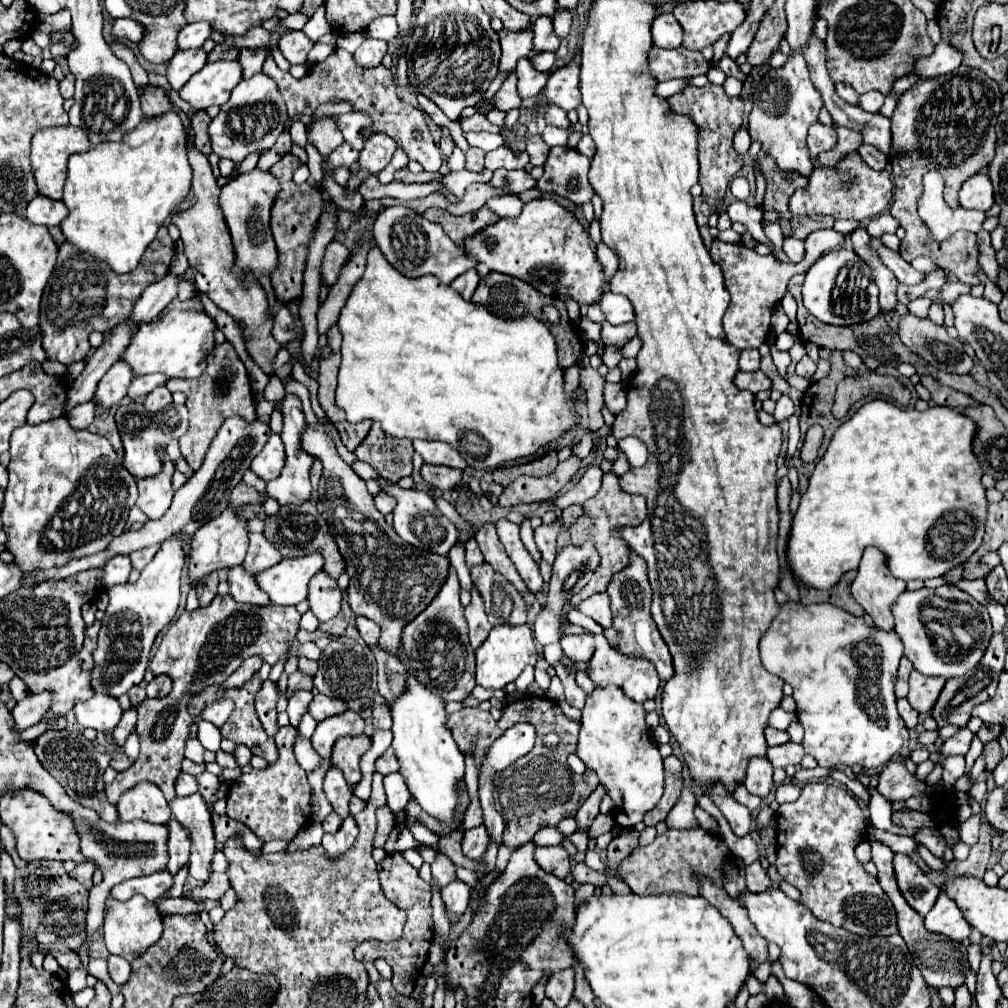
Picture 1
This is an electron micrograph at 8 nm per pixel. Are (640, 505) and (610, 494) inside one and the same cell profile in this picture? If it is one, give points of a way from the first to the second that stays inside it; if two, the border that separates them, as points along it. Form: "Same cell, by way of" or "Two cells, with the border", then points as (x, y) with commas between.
Same cell, by way of (636, 508)

